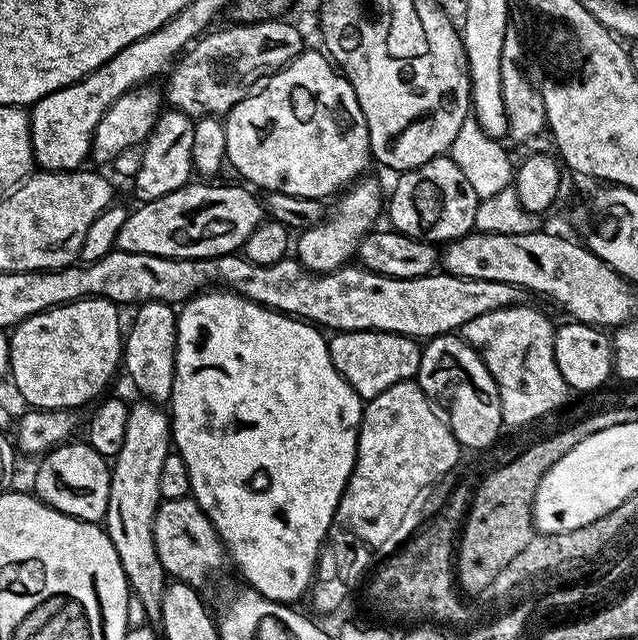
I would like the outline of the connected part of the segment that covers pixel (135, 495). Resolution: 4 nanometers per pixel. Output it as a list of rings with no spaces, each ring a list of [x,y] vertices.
[[[147,400],[133,401],[128,407],[126,420],[126,440],[122,440],[122,448],[116,453],[110,469],[110,500],[103,525],[108,531],[108,538],[114,544],[114,552],[118,552],[118,560],[122,564],[122,572],[128,581],[131,597],[142,600],[147,621],[159,623],[162,616],[162,596],[170,581],[170,575],[162,568],[162,560],[158,560],[158,548],[154,548],[154,516],[162,501],[158,480],[162,477],[162,463],[173,449],[172,424],[167,413],[164,414],[159,405]]]

